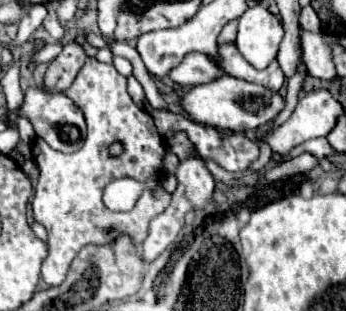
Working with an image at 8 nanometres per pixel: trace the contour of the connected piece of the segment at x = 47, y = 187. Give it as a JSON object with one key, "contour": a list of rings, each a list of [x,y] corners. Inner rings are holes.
{"contour":[[[87,58],[85,66],[79,70],[73,84],[63,90],[71,98],[87,120],[87,138],[81,150],[73,154],[63,154],[53,150],[45,140],[35,138],[31,154],[39,166],[39,180],[33,194],[33,218],[41,222],[49,232],[49,256],[43,260],[43,280],[49,286],[59,286],[69,270],[71,260],[85,244],[105,244],[113,242],[121,230],[125,230],[133,242],[141,244],[147,238],[149,222],[161,214],[169,202],[171,194],[159,186],[159,190],[143,190],[137,206],[129,212],[111,212],[103,206],[103,188],[121,176],[133,176],[139,182],[157,178],[163,174],[163,156],[167,152],[163,136],[157,132],[153,118],[141,110],[127,92],[127,78],[123,78],[113,64],[103,64],[95,58]],[[109,140],[123,140],[125,152],[121,158],[111,158],[107,152]]]}

